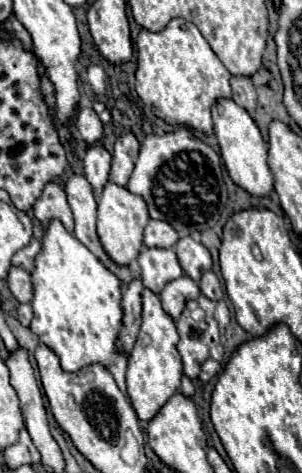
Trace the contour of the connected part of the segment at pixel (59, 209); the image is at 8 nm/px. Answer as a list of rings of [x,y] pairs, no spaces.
[[[47,182],[39,200],[33,206],[33,212],[37,216],[37,220],[43,222],[43,226],[47,226],[47,222],[51,218],[57,218],[63,222],[63,226],[71,232],[73,230],[73,214],[71,208],[67,204],[67,194],[65,188],[57,182]]]

